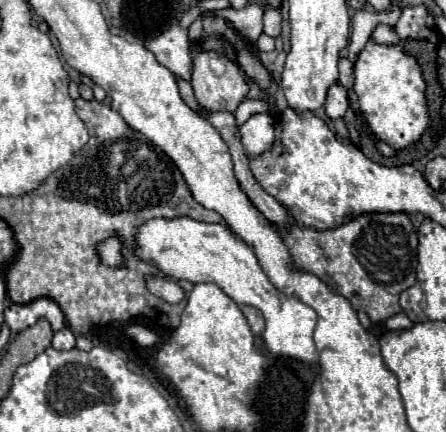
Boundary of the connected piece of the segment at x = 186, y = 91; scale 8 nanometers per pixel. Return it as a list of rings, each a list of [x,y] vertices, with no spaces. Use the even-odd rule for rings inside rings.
[[[176,79],[178,81],[178,85],[180,85],[180,95],[184,97],[184,101],[194,109],[194,111],[200,111],[200,113],[210,113],[208,109],[204,109],[198,101],[196,101],[196,97],[194,97],[194,89],[192,89],[192,85],[188,83],[188,81],[184,81],[184,79]]]

